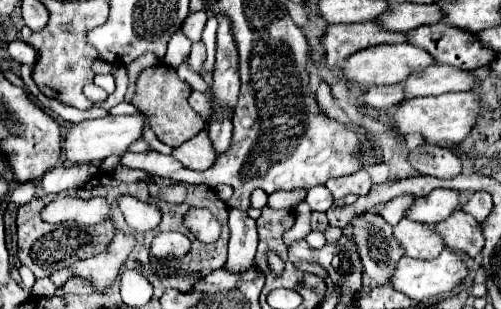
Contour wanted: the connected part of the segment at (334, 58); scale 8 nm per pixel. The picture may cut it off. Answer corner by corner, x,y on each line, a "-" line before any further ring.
375,22
329,24
321,38
323,52
325,52
325,66
335,68
349,54
363,50
367,46
387,44
387,42
405,42
405,34
395,34
395,32
383,30

